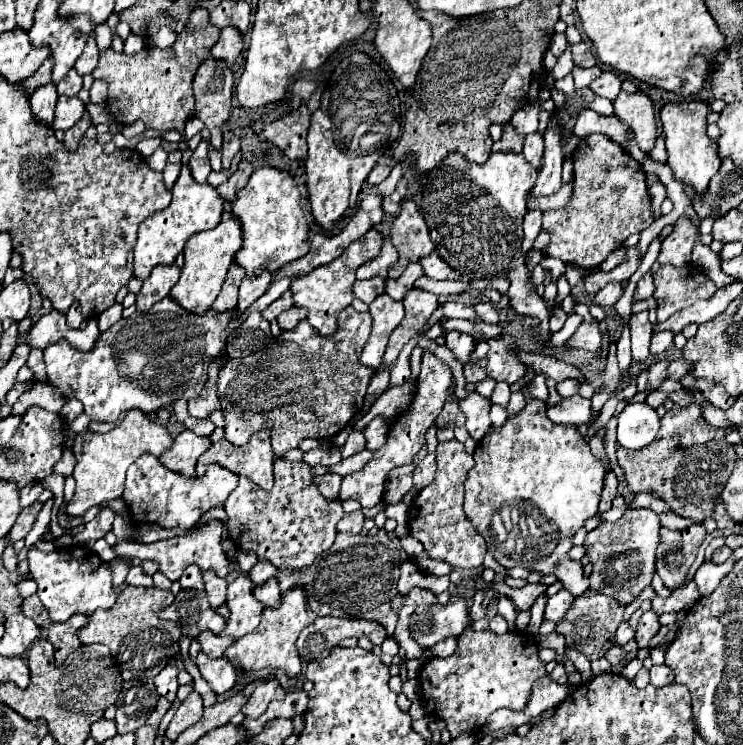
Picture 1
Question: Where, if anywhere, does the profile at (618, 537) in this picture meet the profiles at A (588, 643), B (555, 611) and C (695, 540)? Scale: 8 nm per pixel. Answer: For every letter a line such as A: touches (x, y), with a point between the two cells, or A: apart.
A: touches (608, 595)
B: apart
C: touches (656, 548)

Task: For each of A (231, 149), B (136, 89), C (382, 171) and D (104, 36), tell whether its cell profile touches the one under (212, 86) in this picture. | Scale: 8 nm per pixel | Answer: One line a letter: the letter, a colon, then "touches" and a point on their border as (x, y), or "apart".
A: touches (221, 135)
B: touches (192, 82)
C: apart
D: apart

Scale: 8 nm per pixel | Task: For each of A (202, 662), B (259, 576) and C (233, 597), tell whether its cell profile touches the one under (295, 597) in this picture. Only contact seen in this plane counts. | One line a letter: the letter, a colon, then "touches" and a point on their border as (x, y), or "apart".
A: touches (228, 659)
B: apart
C: touches (254, 628)

